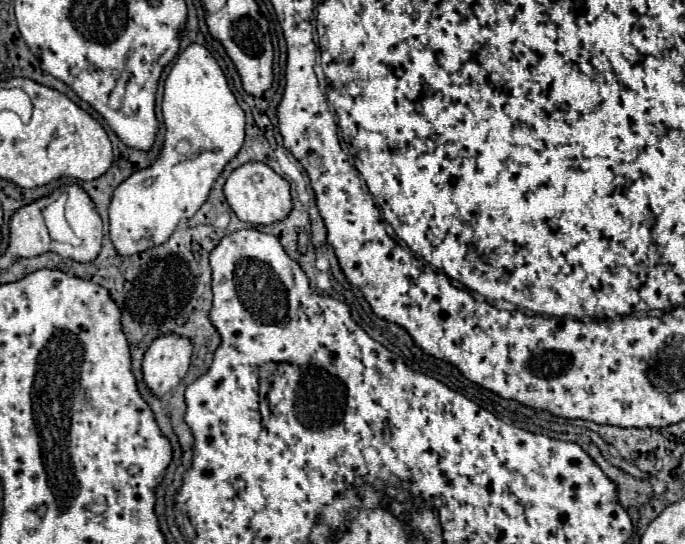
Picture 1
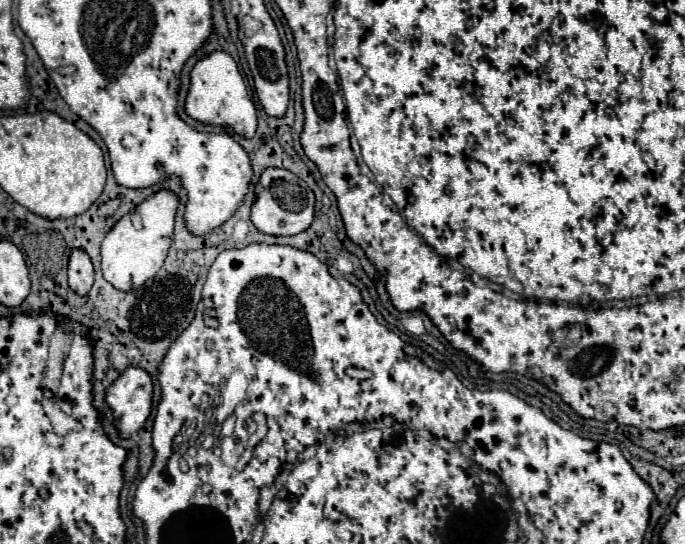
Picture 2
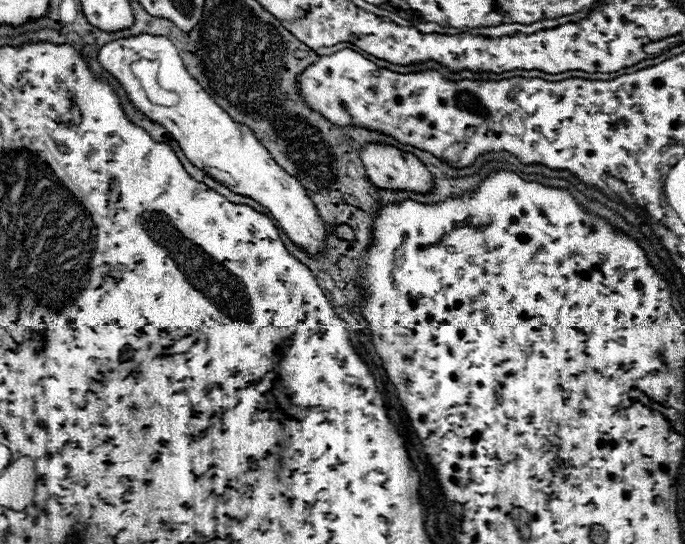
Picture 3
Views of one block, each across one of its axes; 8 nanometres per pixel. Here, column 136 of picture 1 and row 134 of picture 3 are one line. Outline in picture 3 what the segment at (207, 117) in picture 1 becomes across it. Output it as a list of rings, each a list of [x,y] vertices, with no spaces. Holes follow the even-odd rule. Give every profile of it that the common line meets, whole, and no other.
[[[140,34],[136,38],[122,38],[106,44],[98,54],[100,66],[110,72],[120,86],[126,90],[130,102],[136,110],[140,110],[144,116],[148,116],[152,122],[164,126],[174,140],[180,144],[184,156],[200,170],[204,170],[210,178],[224,184],[234,194],[248,196],[268,208],[272,212],[272,218],[278,222],[278,226],[288,234],[288,238],[298,244],[304,252],[316,256],[320,248],[324,246],[326,238],[326,226],[322,218],[318,216],[312,200],[308,200],[304,188],[294,176],[288,176],[268,154],[268,150],[256,140],[254,132],[244,126],[236,124],[204,90],[202,86],[188,74],[188,70],[182,64],[182,58],[178,56],[174,44],[164,36],[152,36],[152,34]],[[138,58],[158,60],[160,62],[160,84],[166,90],[172,90],[178,94],[178,104],[172,108],[154,106],[148,102],[140,82],[134,78],[130,64]]]

